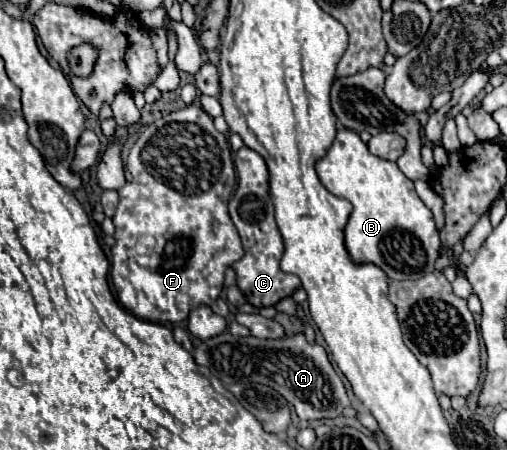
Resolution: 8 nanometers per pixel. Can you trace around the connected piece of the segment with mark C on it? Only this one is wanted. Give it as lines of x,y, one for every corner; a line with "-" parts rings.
245,145
235,153
233,161
239,181
229,201
229,213
245,249
245,255
233,263
237,273
237,287
255,307
277,305
281,299
291,297
293,291
301,287
301,281
295,275
283,273
279,267
279,259
283,257
283,237
279,235
279,227
275,223
275,207
269,195
269,171
263,157

